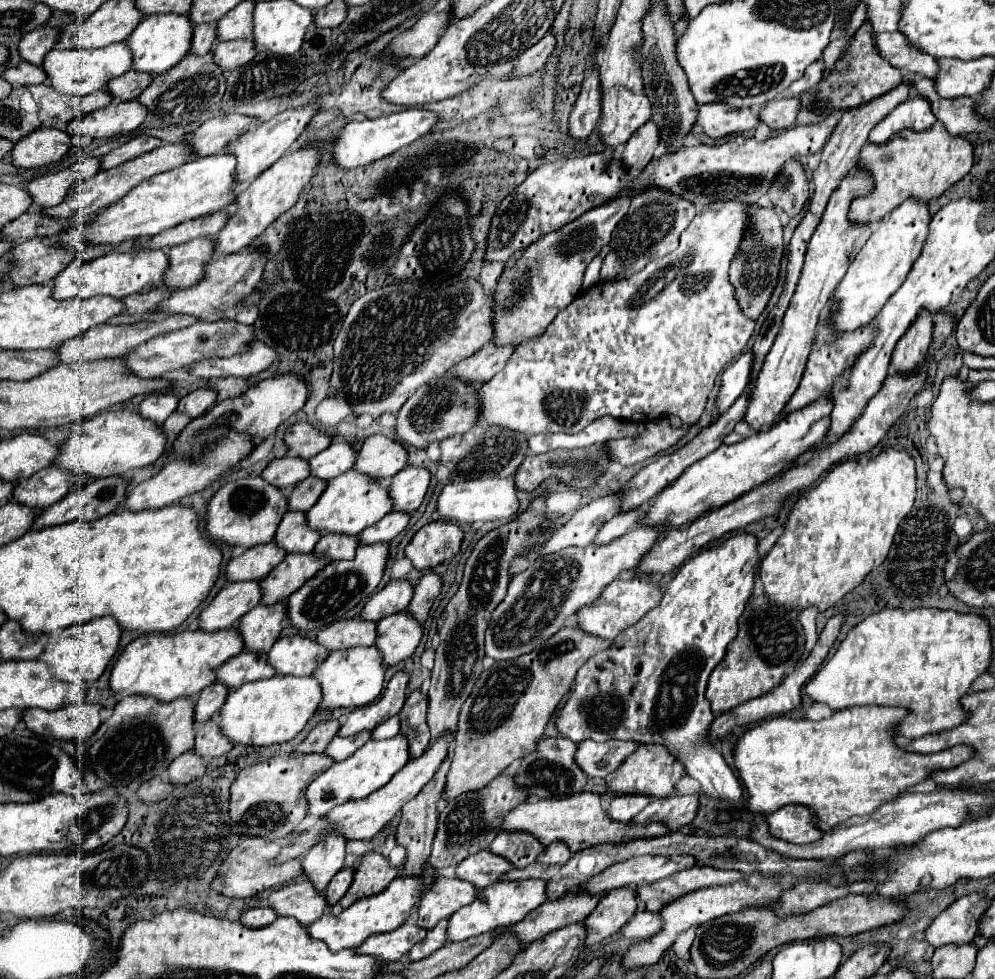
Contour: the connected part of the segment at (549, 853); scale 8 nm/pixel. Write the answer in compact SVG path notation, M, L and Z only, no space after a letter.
M551 843L543 849L543 853L537 857L537 861L545 865L565 865L571 857L571 851L563 843Z

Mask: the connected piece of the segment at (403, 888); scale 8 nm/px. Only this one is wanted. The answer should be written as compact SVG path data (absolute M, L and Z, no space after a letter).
M427 865L423 879L417 879L417 877L409 877L409 879L397 877L385 891L355 901L351 907L343 909L339 915L325 913L321 919L317 919L317 921L313 921L311 925L307 925L307 933L309 933L313 939L325 941L331 951L355 949L355 947L359 947L367 937L376 933L393 931L397 929L399 925L403 925L403 923L407 921L407 917L411 915L411 911L415 909L415 905L419 903L419 899L423 897L423 893L431 887L431 883L427 883L427 881L431 881L431 875L433 875L433 869Z

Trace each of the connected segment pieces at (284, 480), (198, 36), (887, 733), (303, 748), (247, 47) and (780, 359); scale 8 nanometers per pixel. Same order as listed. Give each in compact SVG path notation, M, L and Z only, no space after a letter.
M285 455L283 459L271 461L261 477L279 489L289 489L309 477L309 463L301 457Z
M201 23L201 25L195 25L191 53L205 55L213 47L215 41L217 41L217 23Z
M863 705L841 709L833 717L821 721L773 717L747 729L733 745L735 767L747 791L747 801L743 803L743 809L747 809L749 813L775 813L783 805L805 805L817 817L817 827L821 827L821 831L831 831L849 817L873 813L879 805L893 801L903 789L923 781L929 773L939 769L951 769L973 755L971 747L967 745L957 745L933 755L907 753L899 749L893 741L893 729L905 713L907 711L901 707Z
M335 719L319 723L315 729L309 731L307 739L297 745L295 753L323 753L323 749L337 735L337 731L339 731L339 721Z
M237 39L229 43L219 43L215 47L215 61L221 65L223 71L233 71L237 67L247 65L257 55L257 49L253 47L253 39Z
M855 167L839 183L839 187L835 189L835 193L829 199L823 219L809 241L801 279L795 289L795 295L789 303L789 309L783 317L783 327L781 327L769 355L765 357L765 363L757 375L753 391L749 393L749 405L747 405L743 421L747 425L751 425L753 431L763 431L765 427L771 427L779 419L779 415L781 415L785 403L791 399L793 391L797 391L797 387L799 387L807 357L813 347L815 327L821 317L821 311L827 307L827 301L833 295L837 283L843 279L845 271L849 269L849 263L855 259L855 255L861 251L861 247L865 245L865 241L871 235L869 225L853 225L847 219L849 205L851 205L853 197L865 195L867 191L871 191L871 187L873 187L873 181L871 181L869 173L861 167Z

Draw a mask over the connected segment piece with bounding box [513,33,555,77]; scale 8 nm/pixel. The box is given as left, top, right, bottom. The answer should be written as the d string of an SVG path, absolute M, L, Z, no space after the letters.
M545 35L539 43L535 43L533 47L529 47L527 51L523 51L517 59L517 65L513 67L513 75L519 77L519 75L529 75L537 69L541 69L545 65L545 61L549 59L549 55L553 53L553 45L555 45L555 39L553 35Z

